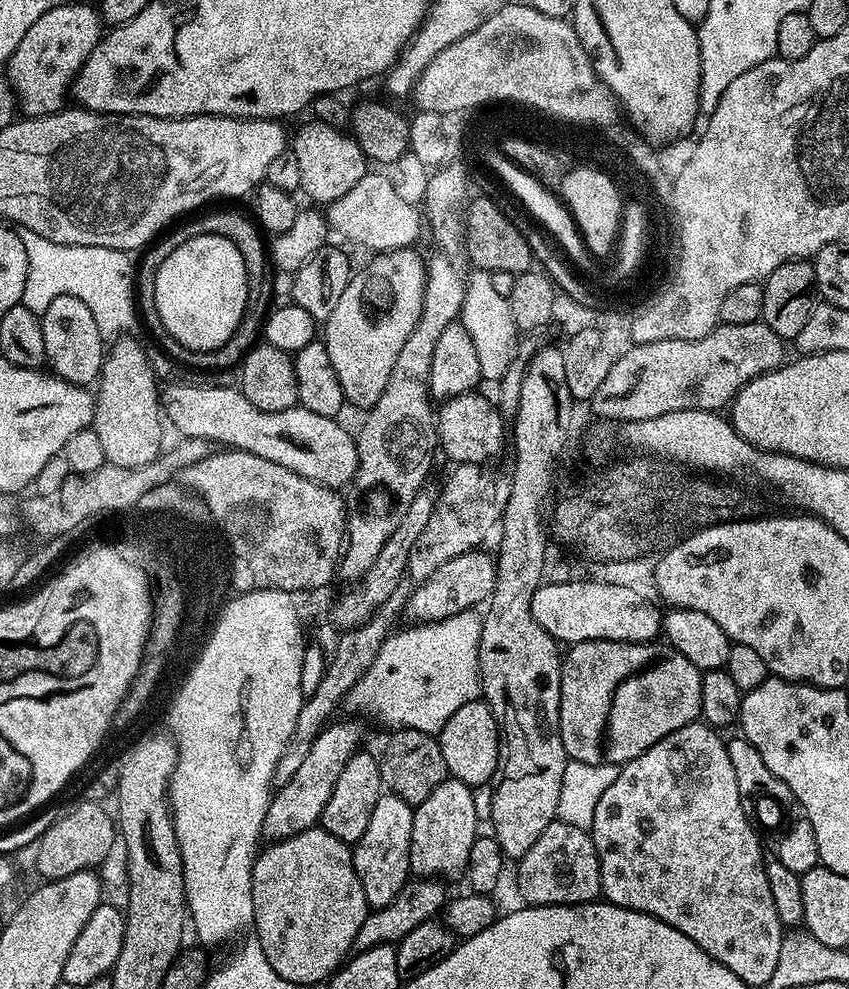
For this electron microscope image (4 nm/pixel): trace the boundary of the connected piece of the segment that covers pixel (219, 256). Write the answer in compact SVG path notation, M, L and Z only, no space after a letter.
M218 234L191 236L178 250L174 250L158 266L158 274L154 278L155 319L160 320L159 327L168 335L192 352L213 352L224 345L240 325L244 317L244 307L248 305L248 271L242 258L240 248L230 242L230 238L222 238Z

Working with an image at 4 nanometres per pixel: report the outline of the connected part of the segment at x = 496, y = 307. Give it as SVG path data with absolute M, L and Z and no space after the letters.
M477 271L465 283L463 310L460 311L460 323L468 332L477 351L480 377L483 381L494 383L501 381L507 374L512 356L513 346L517 345L520 331L514 322L513 311L510 310L507 298L496 293L492 287L490 274Z

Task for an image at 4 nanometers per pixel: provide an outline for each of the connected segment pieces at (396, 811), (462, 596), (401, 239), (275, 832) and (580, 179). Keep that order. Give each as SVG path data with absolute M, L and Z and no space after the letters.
M385 791L374 802L374 814L366 825L366 834L352 848L352 865L362 882L369 909L390 906L410 879L410 834L414 826L414 808L394 793Z
M484 550L458 554L457 557L450 558L448 562L442 563L442 566L435 570L434 574L430 574L428 578L417 583L412 589L414 589L413 592L409 591L406 596L406 616L409 616L409 621L428 624L432 620L441 620L459 612L467 612L475 609L477 607L475 604L482 603L481 605L483 605L491 597L493 590L496 589L495 559Z
M369 172L364 175L349 193L327 205L325 216L335 235L338 233L378 254L415 245L420 228L422 232L422 216L419 209L400 198L389 175L385 173Z
M329 723L318 734L318 738L314 738L310 746L310 754L306 754L302 766L298 766L294 778L290 778L290 782L281 784L275 789L264 819L262 836L265 841L285 840L294 834L305 832L307 828L315 828L319 825L320 815L326 802L330 802L330 794L334 790L334 782L338 780L338 774L342 772L342 766L361 747L358 725L336 723Z
M599 166L574 167L562 176L558 192L572 213L589 253L596 258L611 257L620 235L622 209L622 192L615 179Z

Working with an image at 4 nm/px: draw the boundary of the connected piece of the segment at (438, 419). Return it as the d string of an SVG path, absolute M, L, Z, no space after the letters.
M473 390L470 392L463 392L460 396L451 396L450 399L443 401L439 405L438 411L435 413L434 416L434 427L436 429L436 435L438 437L438 448L441 453L445 452L446 455L449 456L450 459L452 459L452 462L455 462L457 465L459 464L479 464L479 465L487 465L489 462L492 462L490 460L494 459L496 455L500 452L500 447L503 446L503 444L506 444L506 428L504 425L504 428L500 424L496 424L496 414L498 415L497 409L494 407L492 409L492 404L490 401L487 400L484 396L479 396L479 391Z

